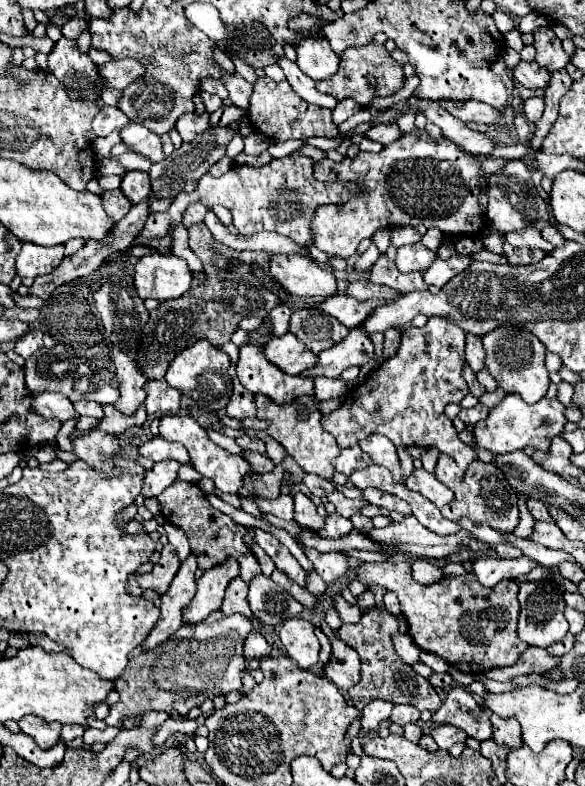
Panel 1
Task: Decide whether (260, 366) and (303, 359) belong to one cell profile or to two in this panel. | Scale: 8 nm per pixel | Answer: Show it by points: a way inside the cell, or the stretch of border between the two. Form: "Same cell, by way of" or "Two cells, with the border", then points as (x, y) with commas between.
Two cells, with the border (269, 341), (265, 348), (266, 357), (272, 363), (274, 363), (274, 365), (277, 365), (283, 372), (288, 373), (288, 375), (298, 376), (302, 374)

